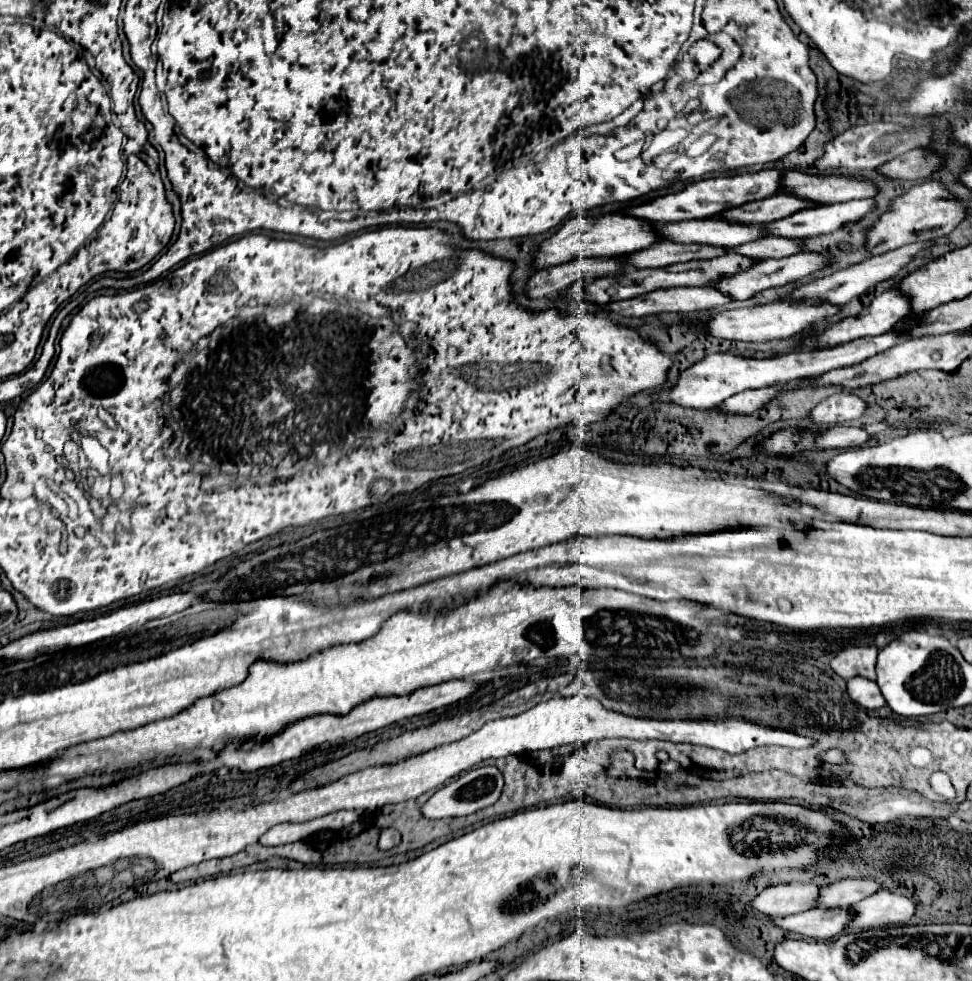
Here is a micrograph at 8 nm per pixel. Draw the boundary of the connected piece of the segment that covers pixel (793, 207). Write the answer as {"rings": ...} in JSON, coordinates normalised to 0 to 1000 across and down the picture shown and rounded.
{"rings":[[[801,197],[797,201],[791,203],[783,203],[783,205],[773,205],[766,209],[760,209],[756,213],[750,213],[748,217],[744,217],[744,221],[758,225],[758,227],[793,227],[806,221],[812,221],[814,217],[820,217],[824,213],[834,213],[834,211],[843,211],[845,207],[826,203],[826,201],[818,201],[814,197]]]}

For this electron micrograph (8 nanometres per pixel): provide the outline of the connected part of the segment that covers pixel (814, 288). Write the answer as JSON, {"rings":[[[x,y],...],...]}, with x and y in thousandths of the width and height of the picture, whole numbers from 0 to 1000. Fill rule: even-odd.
{"rings":[[[948,246],[948,248],[937,248],[937,250],[929,250],[921,256],[915,256],[915,258],[908,258],[908,260],[902,260],[902,262],[896,262],[896,264],[890,264],[888,268],[882,268],[873,274],[867,274],[867,276],[859,276],[857,280],[853,282],[847,282],[847,284],[838,284],[834,286],[832,291],[826,291],[824,295],[818,295],[810,305],[814,303],[851,303],[851,307],[859,307],[863,311],[869,311],[873,309],[878,303],[884,303],[888,297],[892,297],[894,293],[900,293],[902,288],[910,286],[910,284],[917,284],[921,282],[933,268],[937,268],[941,264],[941,260],[954,252],[958,252],[960,246]]]}

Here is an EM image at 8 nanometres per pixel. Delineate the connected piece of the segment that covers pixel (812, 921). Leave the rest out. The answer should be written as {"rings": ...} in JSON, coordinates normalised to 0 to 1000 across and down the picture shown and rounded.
{"rings":[[[838,925],[822,933],[799,937],[797,943],[834,957],[857,957],[869,949],[871,941],[876,939],[876,931],[878,931],[876,925],[855,925],[855,927]]]}

